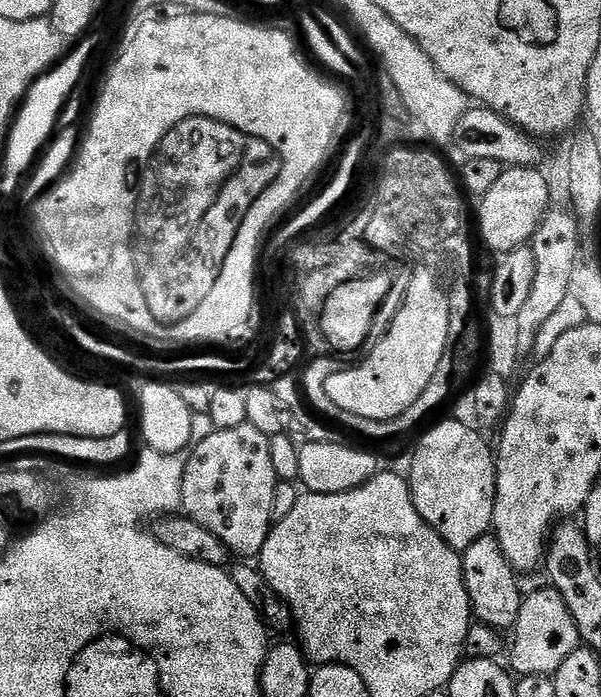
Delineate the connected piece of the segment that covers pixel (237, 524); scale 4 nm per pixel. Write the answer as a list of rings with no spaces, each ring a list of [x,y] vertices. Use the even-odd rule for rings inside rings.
[[[249,423],[230,430],[218,428],[210,438],[195,441],[187,457],[180,499],[183,515],[222,538],[237,557],[259,557],[274,523],[274,490],[278,483],[270,458],[269,436],[262,434],[262,430],[254,430]]]

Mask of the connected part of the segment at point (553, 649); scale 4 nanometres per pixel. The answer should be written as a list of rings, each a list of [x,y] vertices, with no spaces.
[[[552,586],[524,596],[512,635],[514,646],[509,665],[511,671],[519,677],[553,675],[566,658],[582,644],[566,602]]]

